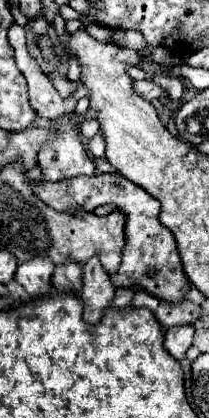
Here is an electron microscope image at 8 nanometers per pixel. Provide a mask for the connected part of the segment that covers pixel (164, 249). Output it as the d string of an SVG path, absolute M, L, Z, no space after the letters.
M97 174L97 176L83 176L73 178L71 182L41 182L37 188L39 198L47 202L51 208L59 212L71 212L75 208L83 208L87 212L95 210L103 204L113 204L117 210L125 214L125 248L121 256L121 266L109 278L115 288L135 288L145 290L151 296L177 304L183 302L187 292L191 290L191 282L187 280L181 264L181 256L177 252L177 242L169 228L159 222L161 202L147 194L143 188L133 184L131 180L123 178L121 174Z

